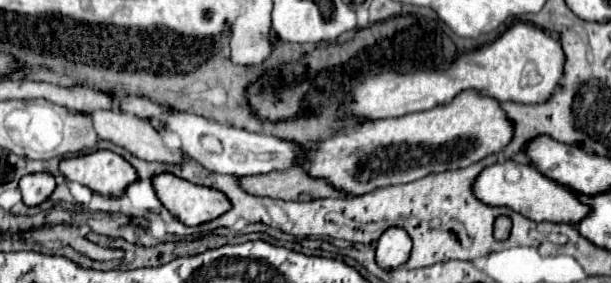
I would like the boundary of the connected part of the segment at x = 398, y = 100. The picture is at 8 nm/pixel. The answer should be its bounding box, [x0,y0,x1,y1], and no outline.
[339,23,565,119]

